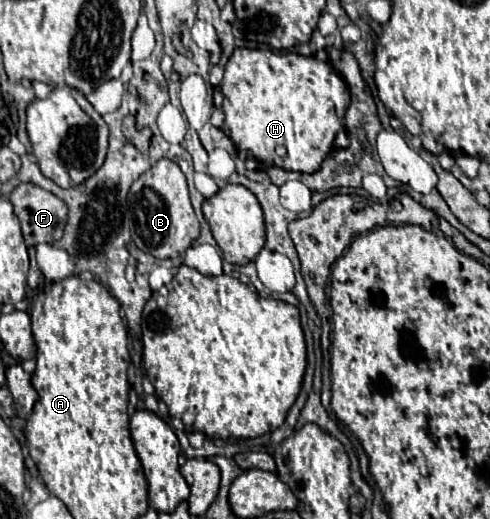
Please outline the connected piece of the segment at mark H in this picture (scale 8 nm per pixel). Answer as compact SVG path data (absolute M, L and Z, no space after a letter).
M235 49L231 59L225 65L225 75L221 81L223 91L223 113L225 135L247 155L277 165L291 171L313 173L321 165L323 157L331 151L335 135L341 129L341 119L349 105L349 89L339 73L329 63L317 61L315 57L303 57L297 53L277 55L269 49Z

